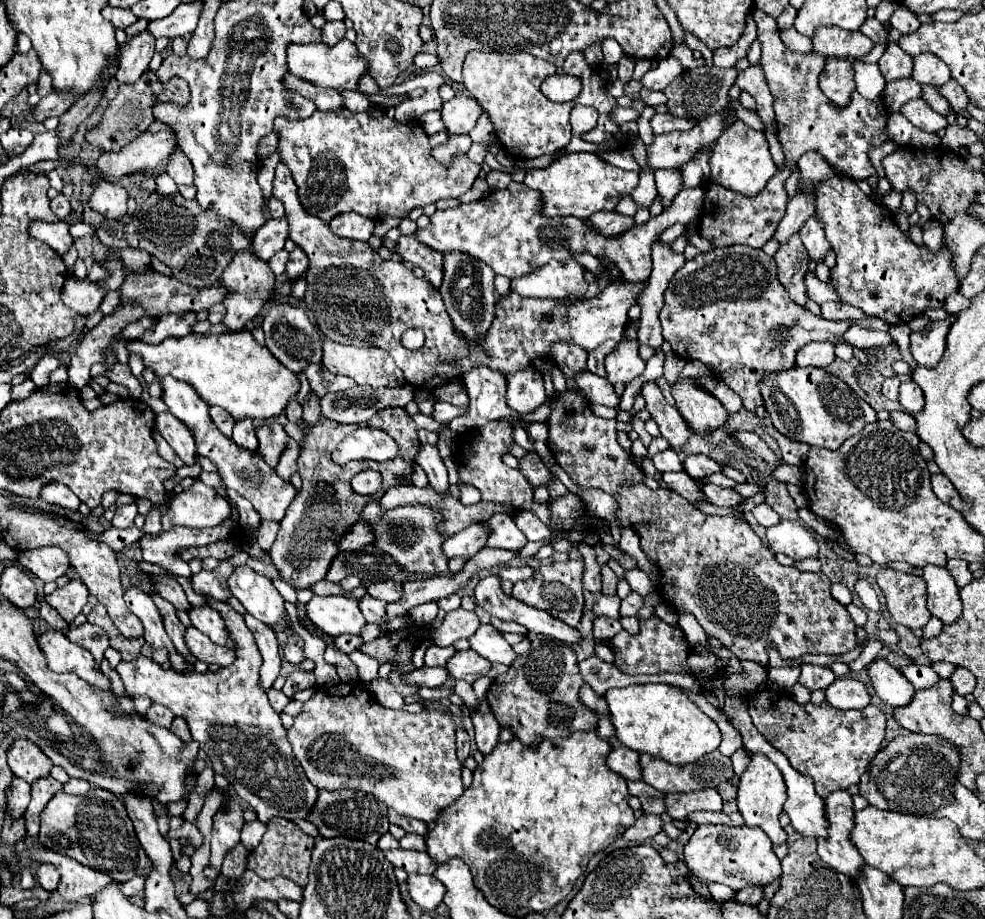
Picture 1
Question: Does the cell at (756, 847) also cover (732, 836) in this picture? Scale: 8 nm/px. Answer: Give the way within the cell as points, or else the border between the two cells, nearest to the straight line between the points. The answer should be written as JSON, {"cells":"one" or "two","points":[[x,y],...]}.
{"cells":"one","points":[[756,851]]}

